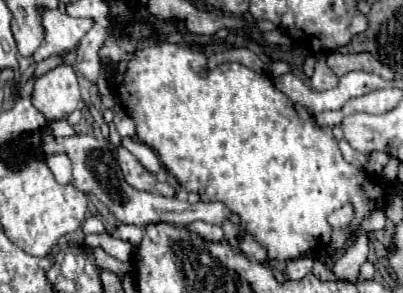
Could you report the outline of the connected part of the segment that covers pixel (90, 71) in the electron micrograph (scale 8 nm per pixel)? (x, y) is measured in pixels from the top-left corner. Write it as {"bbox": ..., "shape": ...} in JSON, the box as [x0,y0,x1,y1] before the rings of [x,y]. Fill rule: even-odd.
{"bbox":[76,20,110,84],"shape":[[[98,20],[96,26],[92,26],[76,46],[76,70],[92,84],[96,84],[100,76],[102,66],[100,66],[98,50],[108,36],[110,36],[110,22]]]}

